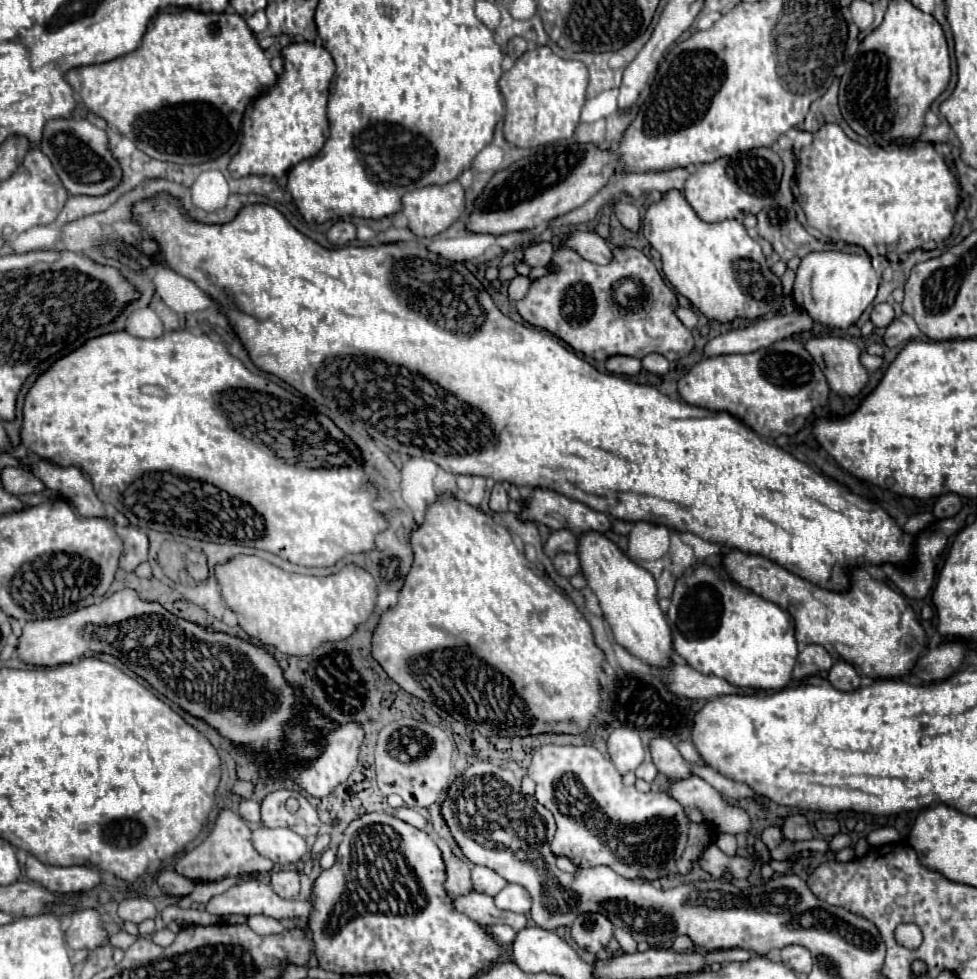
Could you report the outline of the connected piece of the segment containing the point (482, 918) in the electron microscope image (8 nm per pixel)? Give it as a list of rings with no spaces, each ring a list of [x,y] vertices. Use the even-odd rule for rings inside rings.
[[[470,892],[466,896],[456,896],[456,898],[452,898],[452,904],[458,912],[466,914],[468,918],[472,918],[480,926],[506,924],[506,926],[512,926],[514,930],[522,930],[526,926],[524,914],[514,914],[514,912],[506,912],[506,910],[496,908],[494,900],[486,894]]]

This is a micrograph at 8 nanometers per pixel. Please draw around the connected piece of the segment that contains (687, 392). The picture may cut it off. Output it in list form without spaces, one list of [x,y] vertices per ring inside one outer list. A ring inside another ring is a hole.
[[[782,340],[750,354],[706,358],[680,378],[678,392],[688,404],[710,408],[714,412],[730,412],[730,416],[738,416],[738,420],[758,432],[758,436],[776,438],[800,432],[814,408],[818,408],[818,404],[828,404],[830,388],[804,344],[798,340]]]

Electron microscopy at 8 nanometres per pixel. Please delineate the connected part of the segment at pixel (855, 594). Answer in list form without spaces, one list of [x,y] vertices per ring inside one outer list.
[[[740,550],[724,552],[724,554],[722,554],[722,566],[728,570],[728,574],[730,574],[732,580],[738,580],[738,584],[742,584],[742,588],[750,588],[752,592],[758,592],[758,596],[762,596],[764,600],[770,600],[770,602],[778,604],[782,610],[786,610],[786,612],[794,618],[794,626],[796,626],[796,642],[798,642],[800,646],[806,646],[806,644],[820,644],[820,646],[824,646],[824,648],[830,652],[830,656],[832,656],[834,660],[844,660],[844,662],[850,662],[850,664],[858,666],[858,672],[860,672],[862,676],[870,676],[870,678],[898,678],[898,676],[904,676],[904,674],[910,672],[910,668],[914,666],[916,658],[918,658],[920,652],[926,648],[926,644],[924,644],[924,630],[922,630],[922,626],[918,624],[916,614],[914,614],[914,610],[910,608],[910,604],[908,604],[908,608],[906,608],[906,600],[904,600],[904,596],[902,596],[900,592],[894,592],[886,582],[872,580],[872,576],[870,576],[864,568],[852,568],[852,570],[850,570],[850,588],[848,588],[846,592],[830,592],[830,590],[818,588],[816,584],[810,584],[808,580],[802,580],[802,578],[794,576],[792,572],[788,572],[786,568],[774,564],[772,560],[768,560],[768,558],[764,558],[764,556],[744,554],[744,552],[740,552]]]

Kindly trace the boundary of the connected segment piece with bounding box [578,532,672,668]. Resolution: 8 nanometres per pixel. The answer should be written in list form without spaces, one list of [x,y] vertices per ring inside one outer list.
[[[598,532],[578,534],[578,558],[586,584],[596,594],[614,640],[648,666],[668,666],[672,662],[672,636],[666,616],[658,606],[656,582],[652,574],[634,564],[612,540]]]

